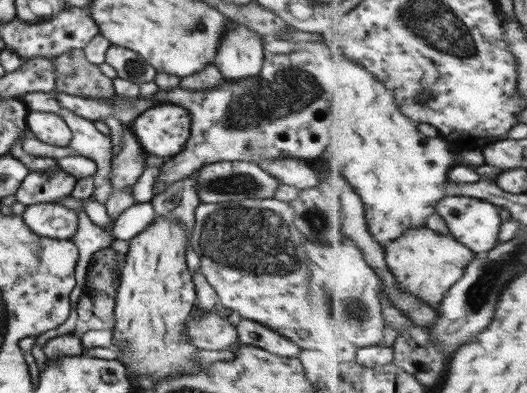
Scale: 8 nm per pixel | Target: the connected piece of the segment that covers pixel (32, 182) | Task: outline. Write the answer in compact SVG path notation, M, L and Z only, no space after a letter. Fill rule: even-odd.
M60 169L46 172L29 172L16 189L16 201L25 206L40 203L54 203L72 194L77 184L72 174Z

